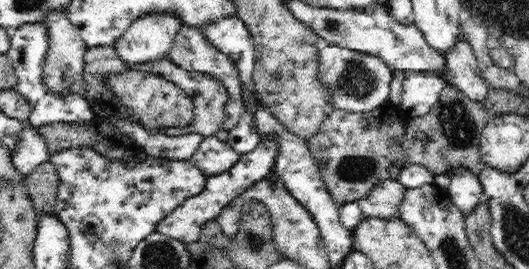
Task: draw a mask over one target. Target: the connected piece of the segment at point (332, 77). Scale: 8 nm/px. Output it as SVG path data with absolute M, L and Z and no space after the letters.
M328 45L317 53L317 80L327 90L326 104L337 111L370 113L389 100L394 71L380 58L356 50Z

